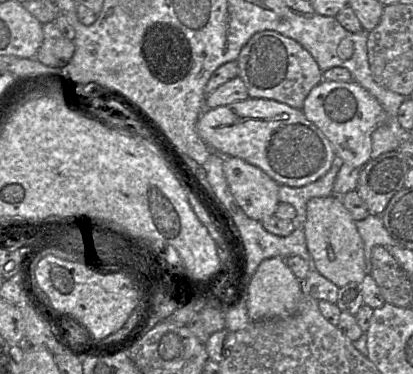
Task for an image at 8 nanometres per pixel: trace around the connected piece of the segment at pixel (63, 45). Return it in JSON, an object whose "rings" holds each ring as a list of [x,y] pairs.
{"rings":[[[55,22],[43,24],[44,39],[35,58],[50,67],[62,68],[68,64],[75,52],[73,40],[67,39]]]}

